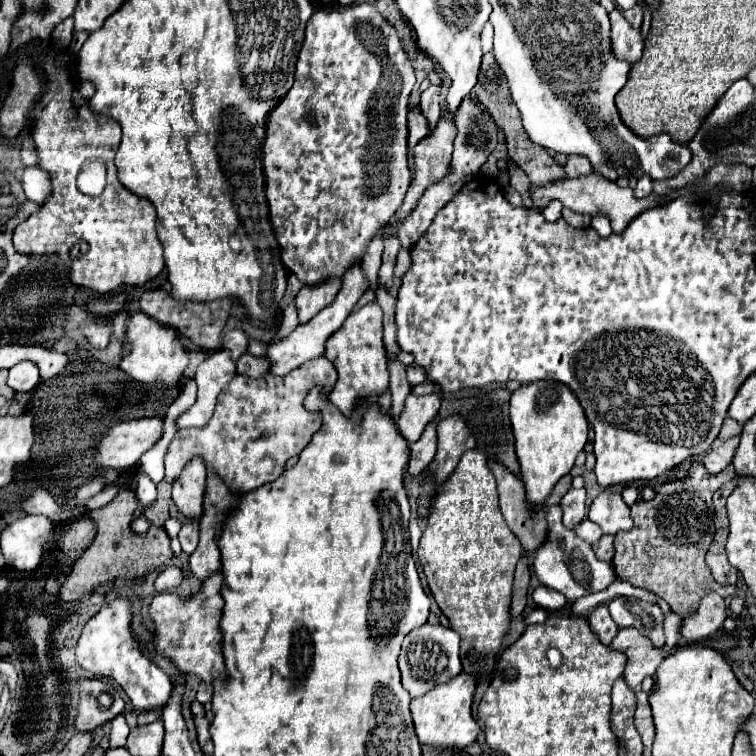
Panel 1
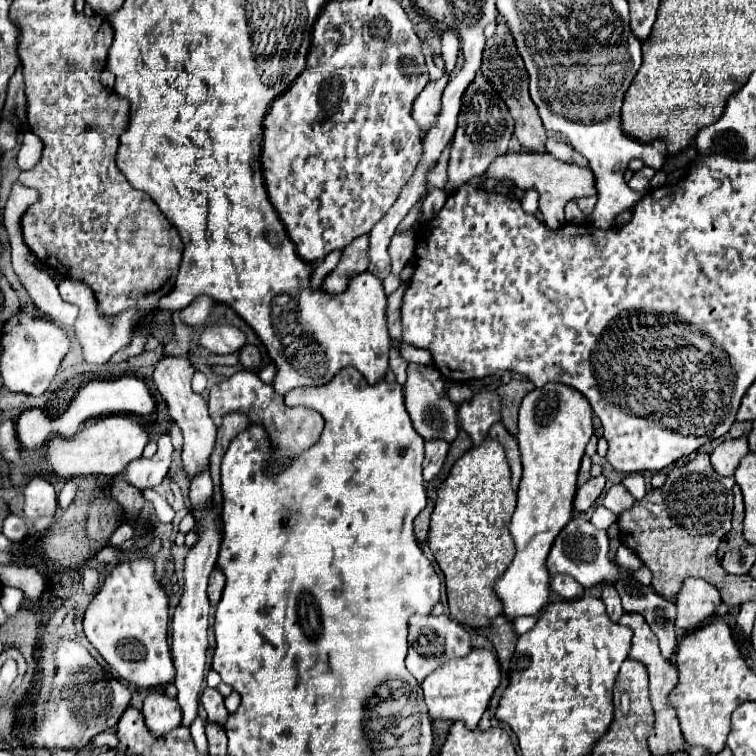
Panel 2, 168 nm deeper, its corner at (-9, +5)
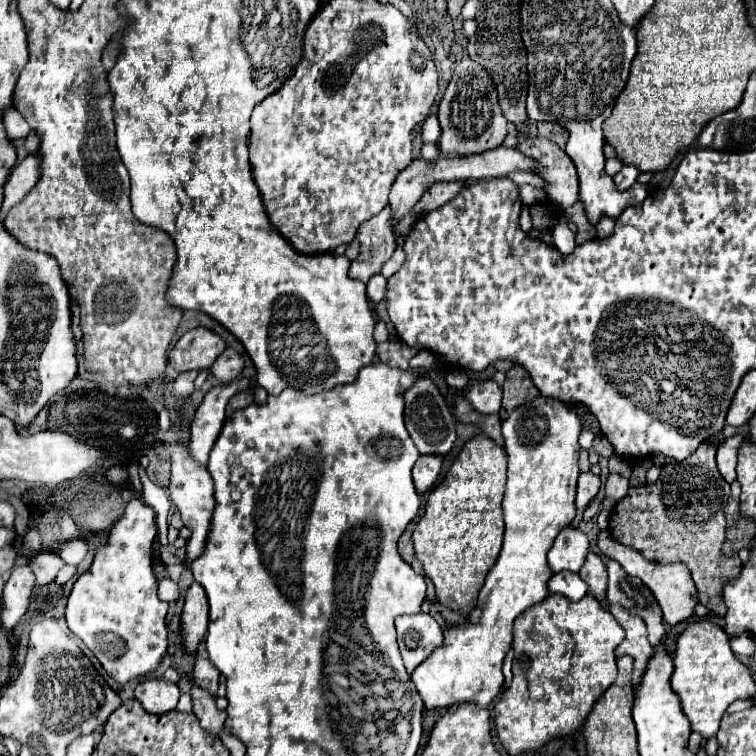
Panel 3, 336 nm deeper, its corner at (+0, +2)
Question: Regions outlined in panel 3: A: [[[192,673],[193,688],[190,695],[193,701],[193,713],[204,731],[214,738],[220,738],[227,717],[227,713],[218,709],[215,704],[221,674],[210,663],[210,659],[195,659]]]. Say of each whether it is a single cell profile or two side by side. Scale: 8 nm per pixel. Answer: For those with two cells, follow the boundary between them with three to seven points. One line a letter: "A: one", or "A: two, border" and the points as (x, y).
A: two, border (193, 684), (204, 690), (215, 697)

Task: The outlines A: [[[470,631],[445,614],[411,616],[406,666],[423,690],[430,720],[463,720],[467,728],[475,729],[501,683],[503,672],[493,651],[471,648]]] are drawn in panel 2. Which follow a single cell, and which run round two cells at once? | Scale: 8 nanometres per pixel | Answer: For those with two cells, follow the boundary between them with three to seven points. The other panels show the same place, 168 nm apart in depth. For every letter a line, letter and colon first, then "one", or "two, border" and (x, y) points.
A: two, border (471, 648), (463, 656), (447, 658), (420, 684)

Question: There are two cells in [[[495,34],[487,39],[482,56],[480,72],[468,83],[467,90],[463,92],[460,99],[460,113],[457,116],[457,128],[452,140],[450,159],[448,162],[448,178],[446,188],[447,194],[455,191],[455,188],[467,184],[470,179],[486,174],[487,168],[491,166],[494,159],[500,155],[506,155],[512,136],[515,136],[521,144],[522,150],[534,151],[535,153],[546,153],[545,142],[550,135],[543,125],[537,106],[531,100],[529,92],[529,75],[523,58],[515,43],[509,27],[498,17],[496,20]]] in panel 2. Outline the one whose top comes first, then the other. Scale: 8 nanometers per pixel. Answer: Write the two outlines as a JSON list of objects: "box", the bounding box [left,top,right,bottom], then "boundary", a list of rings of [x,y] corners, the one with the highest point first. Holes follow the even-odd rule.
[{"box":[480,17,550,153],"boundary":[[[500,17],[497,18],[496,24],[495,34],[485,42],[480,72],[490,79],[491,86],[494,86],[495,91],[505,101],[514,120],[514,136],[519,140],[522,150],[546,153],[545,142],[550,134],[545,130],[537,106],[531,100],[527,68],[507,24]]]},{"box":[447,72,514,194],"boundary":[[[479,72],[468,83],[467,90],[460,99],[460,113],[457,116],[457,128],[452,140],[448,162],[447,194],[455,188],[467,184],[470,179],[486,174],[494,159],[506,155],[510,140],[514,136],[514,120],[501,96],[491,86],[490,79]]]}]

